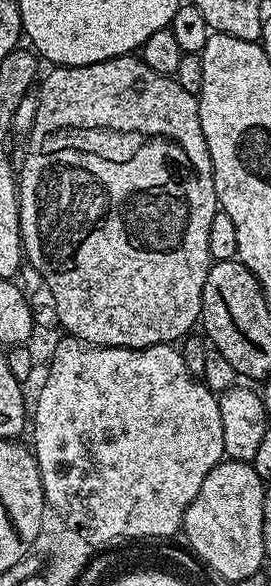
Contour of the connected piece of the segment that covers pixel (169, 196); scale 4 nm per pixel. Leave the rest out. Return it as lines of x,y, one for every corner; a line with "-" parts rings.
122,54
120,58
110,58
97,64
88,66
55,66
51,71
38,83
37,93
39,103
37,104
37,116
33,128
29,132
31,143
27,146
27,155
23,158
23,167
20,165
17,170
17,189
19,191
19,234
23,238
23,253
26,261
31,262
31,266
37,273
43,277
43,282
47,285
47,290
51,293
51,302
55,305
55,314
59,317
59,322
64,326
66,333
73,338
80,338
83,342
89,342
93,346
124,346
140,350
146,346
161,346
164,344
175,344
180,340
188,337
191,330
200,321
203,313
203,289
207,273
212,268
211,253
209,252
209,224
213,221
217,209
215,200
215,185
213,184
213,168
211,167
211,157
205,136
201,132
201,120
199,119
199,99
196,95
185,92
181,84
175,82
174,77
166,74
153,72
143,63
142,57
132,56
131,54

